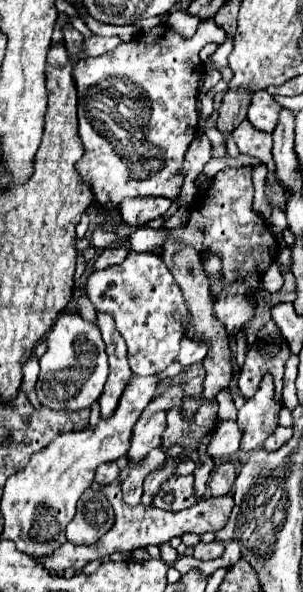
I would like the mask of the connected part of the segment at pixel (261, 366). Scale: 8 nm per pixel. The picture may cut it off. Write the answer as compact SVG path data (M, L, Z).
M259 339L247 353L245 363L241 367L239 375L239 391L245 399L253 397L253 393L259 389L261 379L265 373L271 373L275 379L275 399L283 405L283 369L287 361L287 347L271 351L267 347L267 339Z

